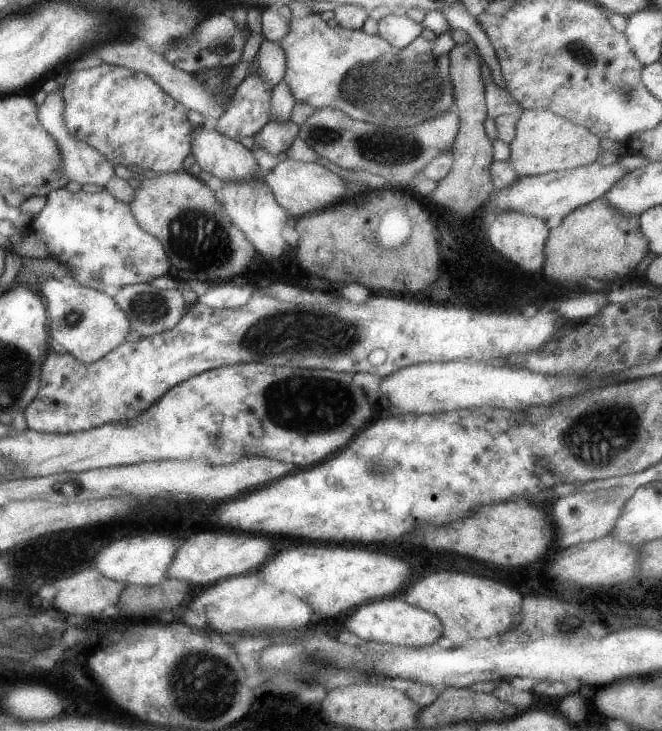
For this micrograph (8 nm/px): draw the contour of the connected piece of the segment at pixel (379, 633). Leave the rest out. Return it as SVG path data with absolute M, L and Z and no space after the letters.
M397 598L376 599L369 603L355 608L353 614L345 620L345 628L359 639L374 641L381 644L392 644L395 646L404 646L405 648L419 648L420 646L429 646L436 642L439 636L442 636L441 622L416 606L405 604L403 600Z

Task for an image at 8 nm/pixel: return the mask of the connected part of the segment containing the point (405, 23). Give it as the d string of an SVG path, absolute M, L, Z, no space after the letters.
M407 15L401 16L401 18L384 16L377 23L377 32L391 47L400 49L413 42L423 32L423 28L421 23L416 23L409 19Z

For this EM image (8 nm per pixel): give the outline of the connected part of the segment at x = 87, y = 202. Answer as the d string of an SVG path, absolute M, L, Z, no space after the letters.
M66 188L51 190L46 194L45 203L38 215L31 218L24 232L39 235L47 248L47 258L54 258L59 264L65 264L70 279L81 286L102 293L109 286L121 288L137 283L149 283L153 278L167 274L171 268L161 242L147 232L143 232L137 226L130 206L111 196L105 188L95 193L82 190L70 192Z

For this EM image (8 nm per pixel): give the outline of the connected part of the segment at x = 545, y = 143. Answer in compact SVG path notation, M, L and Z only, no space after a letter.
M545 108L523 109L517 116L514 138L507 160L518 176L537 176L551 171L564 171L596 162L600 139L586 128L577 126Z

